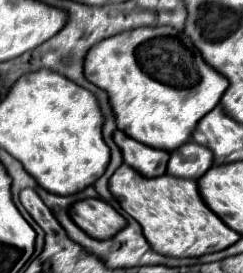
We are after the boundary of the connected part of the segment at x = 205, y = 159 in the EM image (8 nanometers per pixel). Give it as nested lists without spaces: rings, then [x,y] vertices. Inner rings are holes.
[[[187,141],[171,153],[167,173],[185,179],[199,179],[213,165],[213,153],[195,141]]]

